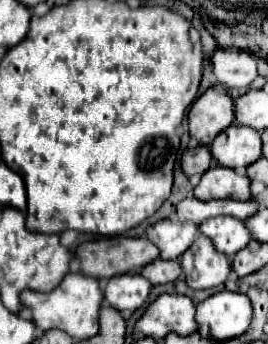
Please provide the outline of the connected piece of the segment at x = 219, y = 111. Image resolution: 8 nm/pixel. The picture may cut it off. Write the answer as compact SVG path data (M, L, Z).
M213 88L195 100L187 114L191 138L205 146L211 144L211 138L215 138L219 130L231 126L233 120L233 98L225 92L215 92Z

